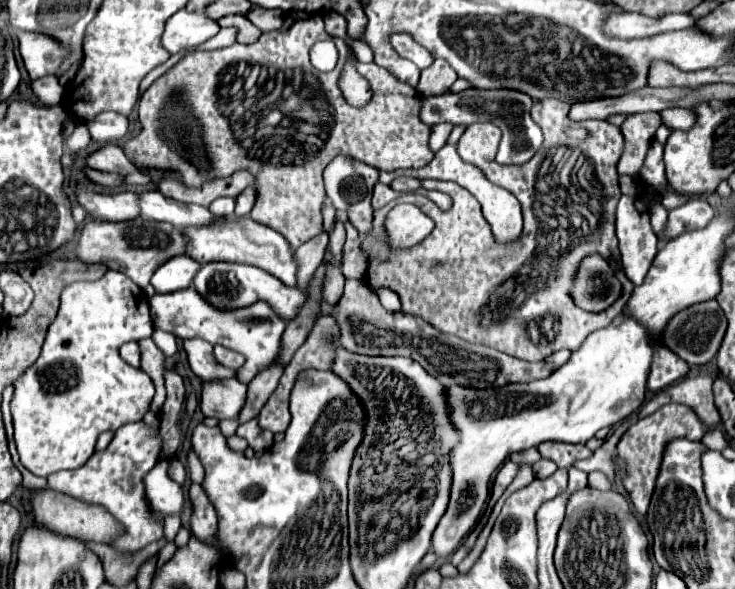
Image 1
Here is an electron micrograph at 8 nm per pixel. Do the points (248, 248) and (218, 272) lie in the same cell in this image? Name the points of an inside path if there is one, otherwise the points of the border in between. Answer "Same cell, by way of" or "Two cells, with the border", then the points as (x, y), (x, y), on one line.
Two cells, with the border (201, 265), (214, 262), (247, 264), (265, 270), (268, 274), (272, 274), (272, 276), (281, 280), (286, 286), (297, 287)

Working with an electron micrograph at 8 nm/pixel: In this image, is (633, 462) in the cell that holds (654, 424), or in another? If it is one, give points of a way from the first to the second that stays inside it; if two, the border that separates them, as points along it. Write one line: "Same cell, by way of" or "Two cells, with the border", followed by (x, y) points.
Same cell, by way of (642, 442)

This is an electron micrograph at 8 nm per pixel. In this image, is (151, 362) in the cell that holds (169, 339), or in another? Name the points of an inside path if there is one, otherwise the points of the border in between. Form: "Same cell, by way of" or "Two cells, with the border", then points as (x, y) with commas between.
Two cells, with the border (151, 338), (154, 344), (169, 359)

